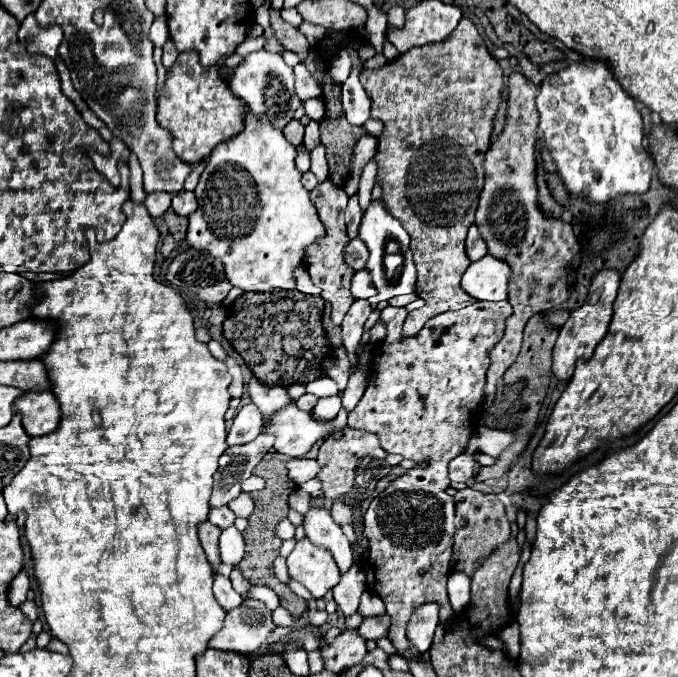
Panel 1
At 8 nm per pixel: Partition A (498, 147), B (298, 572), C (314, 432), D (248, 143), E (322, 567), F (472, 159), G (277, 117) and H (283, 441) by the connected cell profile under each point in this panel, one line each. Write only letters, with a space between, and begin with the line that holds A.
A
B E
C H
D
F
G

